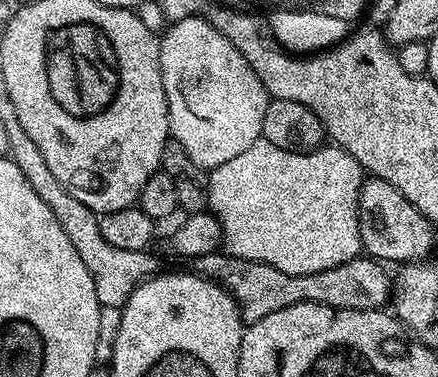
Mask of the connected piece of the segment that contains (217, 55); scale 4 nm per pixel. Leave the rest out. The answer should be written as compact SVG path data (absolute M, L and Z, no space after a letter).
M200 16L172 21L160 37L159 66L167 98L169 135L195 162L212 170L243 154L247 146L262 139L263 114L267 114L269 91L255 78L243 54L202 20Z

